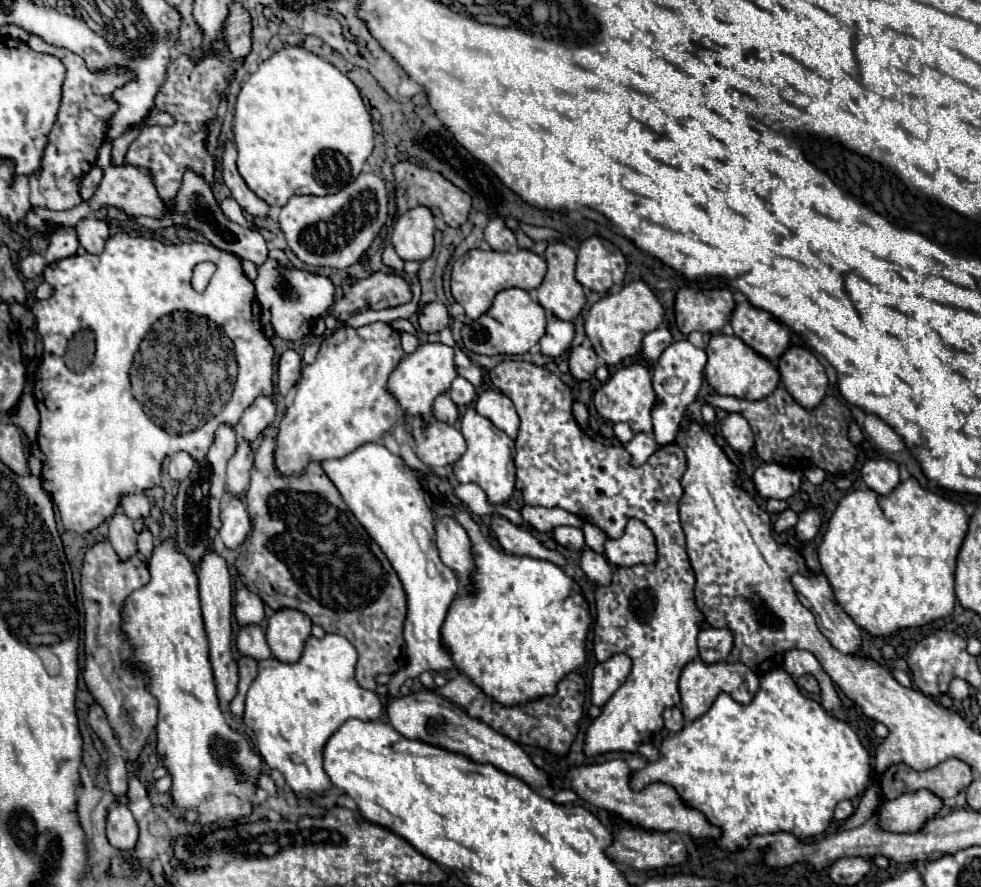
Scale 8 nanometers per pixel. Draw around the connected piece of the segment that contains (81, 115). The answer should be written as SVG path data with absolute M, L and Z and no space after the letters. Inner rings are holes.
M36 35L30 37L28 45L34 51L58 57L66 67L66 79L62 87L62 105L58 111L58 119L48 135L48 145L44 149L42 169L40 169L40 193L46 197L46 209L66 211L80 205L82 197L78 193L78 187L82 183L82 177L94 167L98 149L104 143L108 125L118 109L112 93L124 87L128 81L132 81L134 73L128 67L90 71L84 65L84 59L80 55L68 49L60 49L56 45L48 45L42 37L36 37Z

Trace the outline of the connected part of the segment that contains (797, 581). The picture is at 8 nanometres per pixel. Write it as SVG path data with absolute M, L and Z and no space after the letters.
M794 575L792 585L798 593L798 599L804 607L808 607L820 631L830 639L830 643L842 653L860 651L860 633L854 621L836 605L834 593L824 575L802 577Z

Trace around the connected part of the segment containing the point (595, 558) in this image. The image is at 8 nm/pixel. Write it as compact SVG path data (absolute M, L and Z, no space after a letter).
M584 549L582 551L582 557L580 557L580 565L582 565L582 571L596 583L600 585L608 585L610 583L610 575L612 575L612 567L608 565L606 557L592 551L592 549Z

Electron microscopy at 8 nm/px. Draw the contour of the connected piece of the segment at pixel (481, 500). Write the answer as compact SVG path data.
M475 483L458 484L454 487L454 493L464 506L476 515L499 514L512 523L524 525L519 511L506 505L490 504L484 491Z

